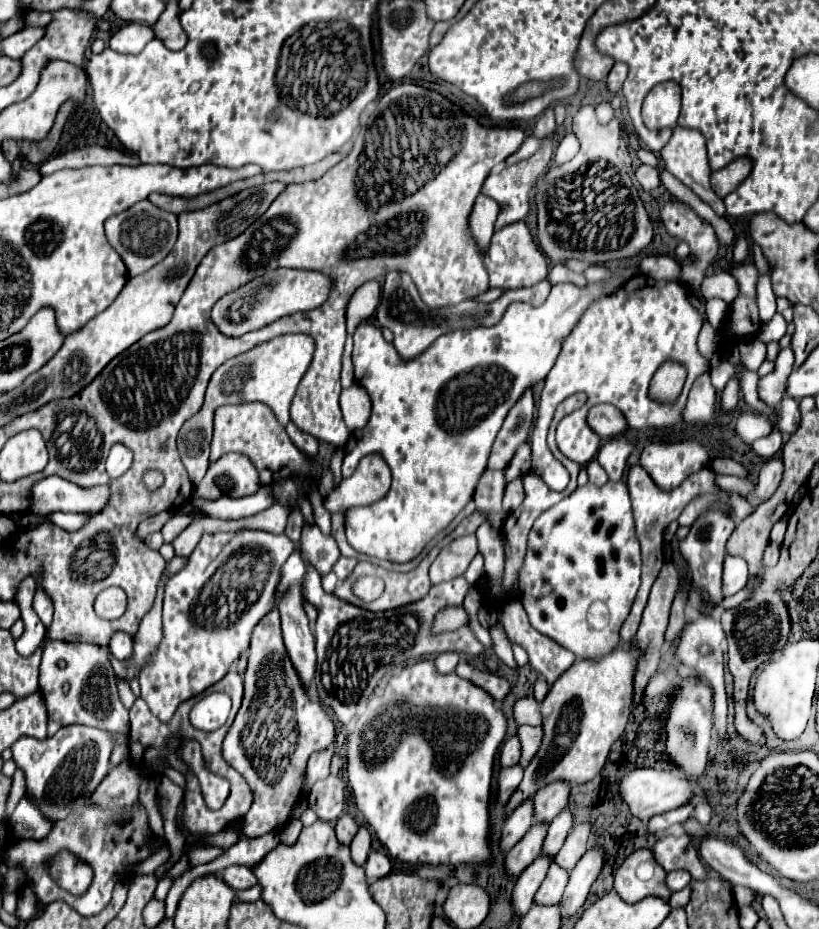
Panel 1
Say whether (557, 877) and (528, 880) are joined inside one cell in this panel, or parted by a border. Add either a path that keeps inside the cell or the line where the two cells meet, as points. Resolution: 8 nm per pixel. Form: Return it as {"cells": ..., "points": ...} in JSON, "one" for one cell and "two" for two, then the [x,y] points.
{"cells":"two","points":[[535,903],[535,895],[537,894],[539,887],[541,887],[541,883],[543,883],[543,881],[545,880],[549,867],[554,862]]}

